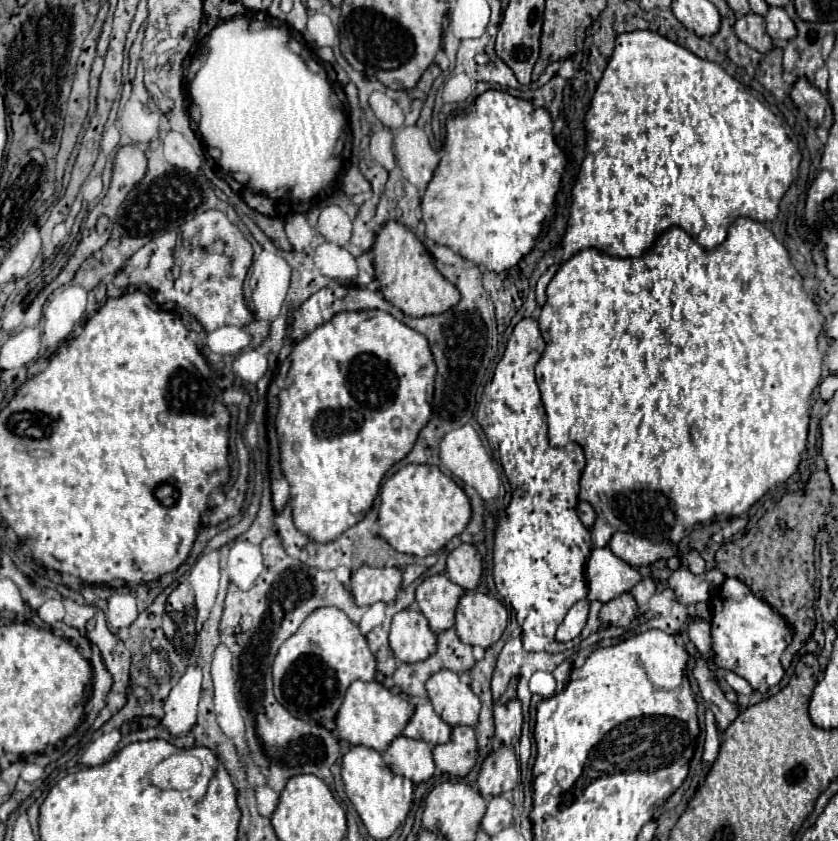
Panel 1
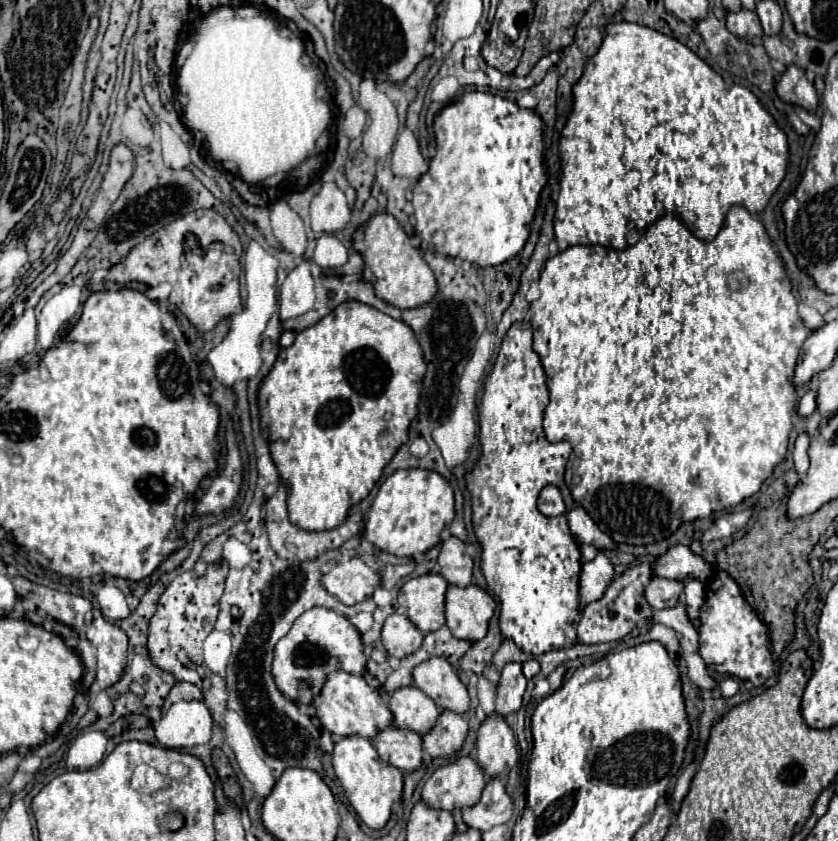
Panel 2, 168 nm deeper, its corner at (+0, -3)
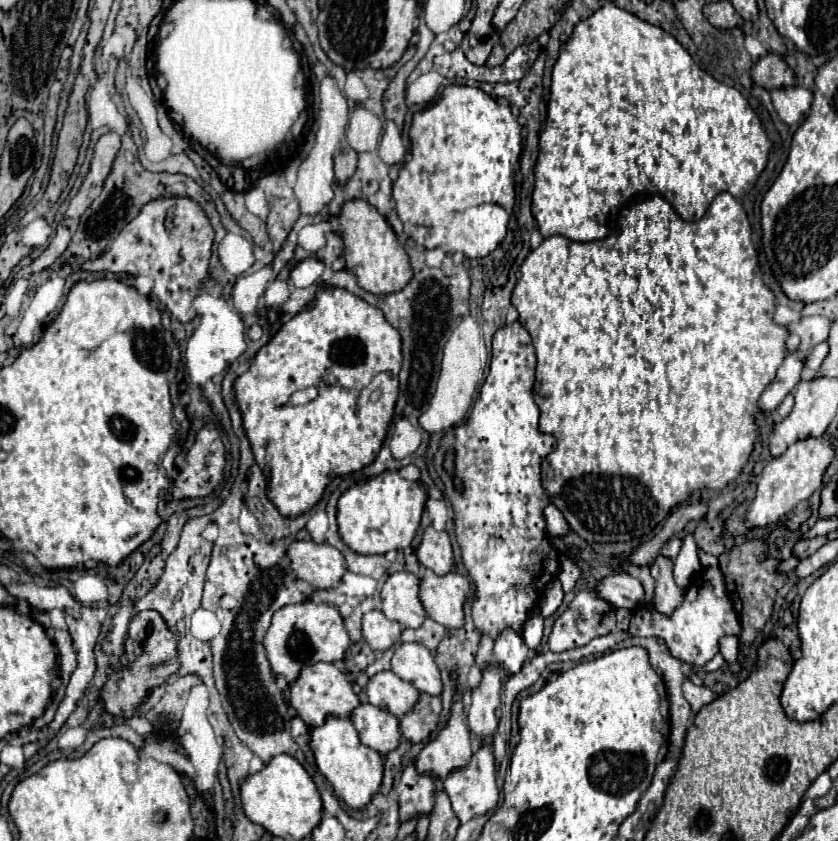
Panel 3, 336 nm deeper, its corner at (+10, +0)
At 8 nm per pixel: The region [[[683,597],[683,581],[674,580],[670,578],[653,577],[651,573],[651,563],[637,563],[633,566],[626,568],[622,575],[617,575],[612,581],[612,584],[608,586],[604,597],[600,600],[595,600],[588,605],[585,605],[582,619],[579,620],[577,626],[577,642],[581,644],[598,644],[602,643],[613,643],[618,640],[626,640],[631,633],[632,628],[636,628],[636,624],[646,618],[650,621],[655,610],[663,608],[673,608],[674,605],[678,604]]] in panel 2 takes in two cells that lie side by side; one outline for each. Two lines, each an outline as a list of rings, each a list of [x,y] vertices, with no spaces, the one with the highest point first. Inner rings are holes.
[[[637,563],[626,568],[622,575],[617,575],[608,586],[604,597],[585,605],[582,619],[579,620],[577,626],[577,642],[581,644],[598,644],[613,643],[618,640],[626,640],[631,633],[632,628],[636,628],[636,624],[646,618],[650,621],[654,614],[655,608],[651,607],[646,601],[644,591],[647,584],[650,584],[652,577],[651,563]]]
[[[651,577],[644,591],[647,603],[655,610],[673,608],[683,597],[683,581],[670,578]]]

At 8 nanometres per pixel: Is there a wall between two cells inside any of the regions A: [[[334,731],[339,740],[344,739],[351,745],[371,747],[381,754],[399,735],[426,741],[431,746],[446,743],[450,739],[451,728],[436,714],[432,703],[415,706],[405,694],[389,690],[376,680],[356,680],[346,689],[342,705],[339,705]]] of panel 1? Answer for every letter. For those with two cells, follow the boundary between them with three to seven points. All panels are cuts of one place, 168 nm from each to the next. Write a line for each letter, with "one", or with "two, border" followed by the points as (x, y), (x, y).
A: two, border (414, 705), (413, 712), (402, 728), (401, 732), (403, 734)

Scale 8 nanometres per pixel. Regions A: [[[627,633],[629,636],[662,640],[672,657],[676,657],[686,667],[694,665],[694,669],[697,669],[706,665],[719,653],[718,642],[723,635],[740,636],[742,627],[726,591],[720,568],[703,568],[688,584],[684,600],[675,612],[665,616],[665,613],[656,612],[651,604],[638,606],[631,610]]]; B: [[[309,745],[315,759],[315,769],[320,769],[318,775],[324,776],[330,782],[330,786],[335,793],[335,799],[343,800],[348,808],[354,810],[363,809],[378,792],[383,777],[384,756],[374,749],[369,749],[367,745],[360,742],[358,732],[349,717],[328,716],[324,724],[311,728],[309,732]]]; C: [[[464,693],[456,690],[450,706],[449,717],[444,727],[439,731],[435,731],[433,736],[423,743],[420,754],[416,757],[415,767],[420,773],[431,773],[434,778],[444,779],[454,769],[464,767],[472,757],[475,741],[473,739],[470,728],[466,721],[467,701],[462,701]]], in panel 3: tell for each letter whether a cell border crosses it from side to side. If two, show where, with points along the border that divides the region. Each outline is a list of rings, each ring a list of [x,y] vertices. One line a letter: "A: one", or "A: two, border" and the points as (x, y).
A: one
B: one
C: one

